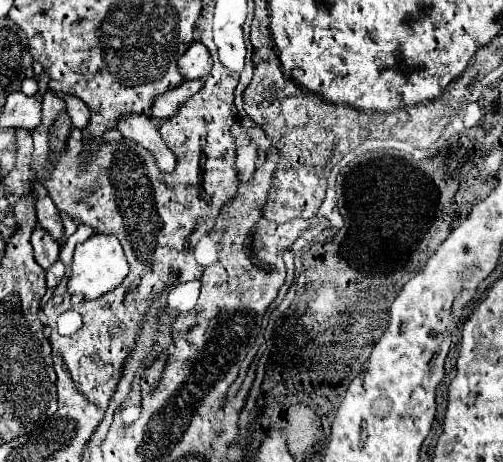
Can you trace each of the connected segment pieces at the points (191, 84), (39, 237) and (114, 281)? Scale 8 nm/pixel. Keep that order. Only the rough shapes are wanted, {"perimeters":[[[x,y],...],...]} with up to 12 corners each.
{"perimeters":[[[184,80],[152,100],[152,118],[174,116],[202,80]],[[36,226],[30,238],[34,260],[44,270],[60,254],[56,240]],[[110,234],[78,244],[68,292],[94,300],[122,284],[128,262]]]}

